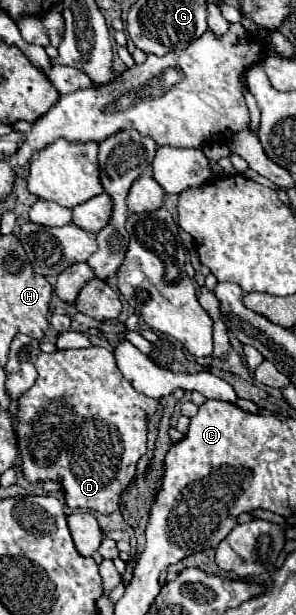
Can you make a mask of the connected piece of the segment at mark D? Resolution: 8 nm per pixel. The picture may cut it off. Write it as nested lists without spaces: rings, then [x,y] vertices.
[[[88,347],[88,349],[66,349],[66,351],[56,351],[56,353],[40,353],[36,363],[34,363],[36,371],[38,371],[38,379],[34,383],[34,387],[30,391],[26,391],[26,395],[22,395],[22,399],[18,401],[18,427],[16,427],[16,435],[18,435],[18,447],[22,453],[22,467],[20,471],[24,473],[24,477],[30,483],[36,481],[60,481],[66,493],[66,503],[72,509],[92,509],[104,515],[110,515],[112,511],[118,509],[120,505],[120,495],[122,491],[130,485],[130,481],[134,479],[136,473],[136,465],[140,461],[140,457],[146,453],[146,419],[156,413],[158,409],[158,401],[150,399],[142,393],[138,393],[120,373],[120,369],[116,367],[116,359],[114,353],[104,349],[104,347]]]

